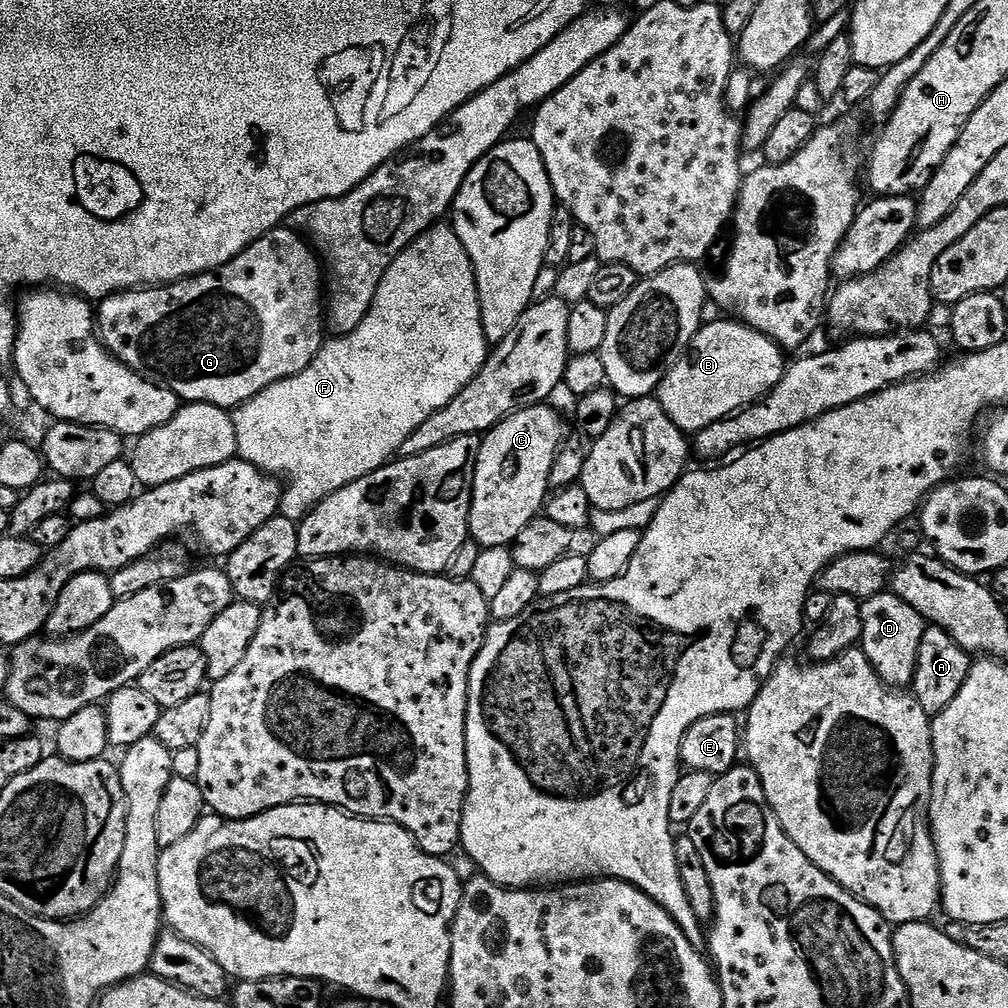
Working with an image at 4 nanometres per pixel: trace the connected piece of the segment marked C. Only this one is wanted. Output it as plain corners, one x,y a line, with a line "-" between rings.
547,403
535,404
529,408
519,408
504,420
499,420
493,428
483,433
480,449
476,455
476,469
472,479
472,505
468,515
468,534
481,549
509,546
516,541
518,534
526,530
529,522
537,519
550,495
550,466
560,445
565,441
564,424
554,409

